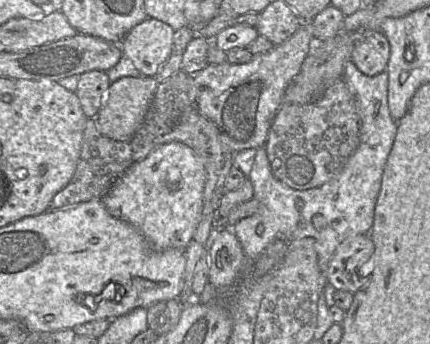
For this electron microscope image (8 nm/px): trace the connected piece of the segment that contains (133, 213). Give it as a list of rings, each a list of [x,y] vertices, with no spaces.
[[[180,142],[156,146],[145,158],[133,162],[111,190],[100,200],[113,217],[134,226],[156,250],[185,249],[201,219],[205,169],[197,154]]]

